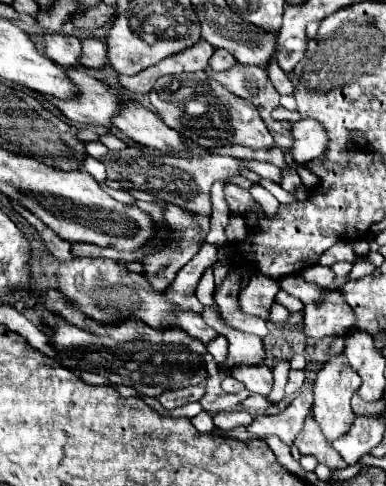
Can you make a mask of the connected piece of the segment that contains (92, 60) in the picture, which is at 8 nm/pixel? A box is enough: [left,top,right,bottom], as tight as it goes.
[78,39,106,69]

